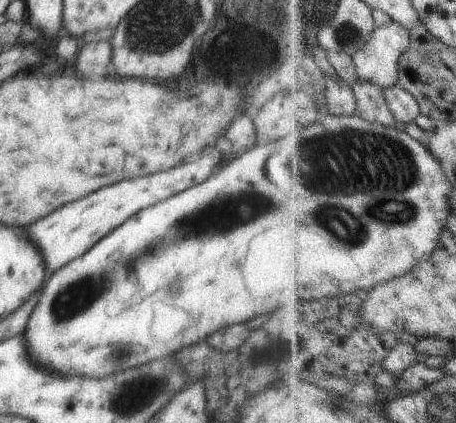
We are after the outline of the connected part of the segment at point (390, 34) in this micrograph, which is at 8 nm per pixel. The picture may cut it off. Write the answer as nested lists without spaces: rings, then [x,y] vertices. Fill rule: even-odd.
[[[394,21],[391,25],[379,27],[373,33],[369,43],[354,55],[355,65],[359,71],[360,81],[373,81],[379,87],[392,88],[400,85],[400,61],[413,43],[412,30],[401,22]]]

